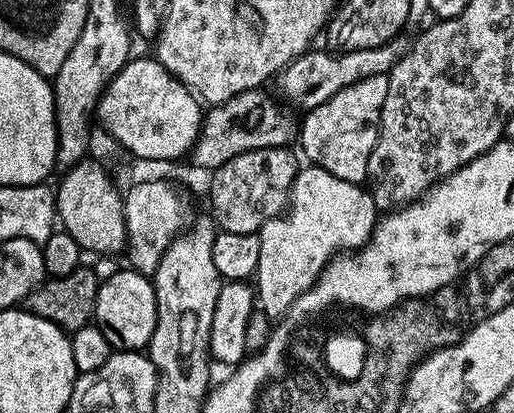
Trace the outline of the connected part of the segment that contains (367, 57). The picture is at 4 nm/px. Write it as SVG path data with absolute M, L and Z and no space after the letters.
M396 40L381 44L377 48L361 48L353 52L312 49L300 58L294 58L288 66L279 71L277 83L279 82L279 90L283 93L282 101L292 102L293 105L300 106L300 111L306 112L325 104L333 96L337 96L341 88L349 88L349 84L357 84L369 76L387 74L404 52L405 46L401 43L402 41Z

